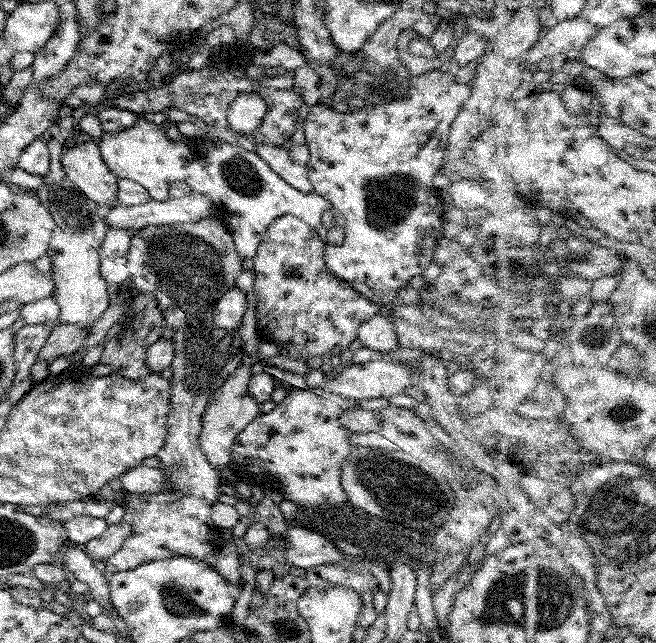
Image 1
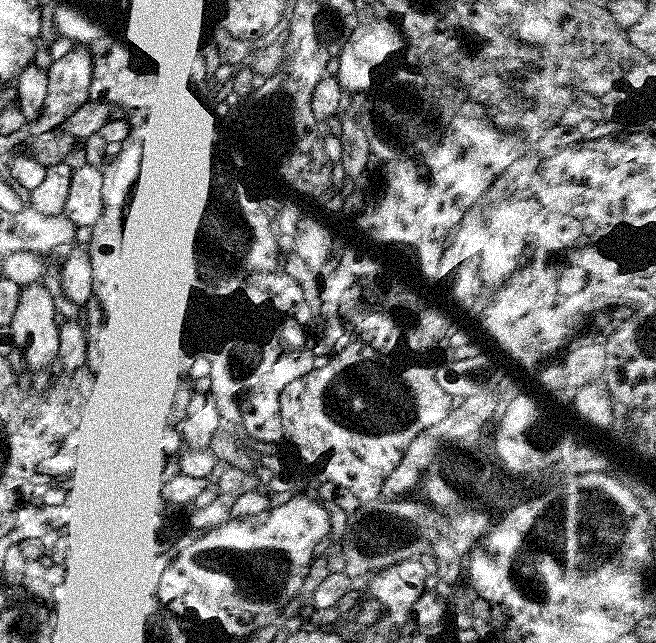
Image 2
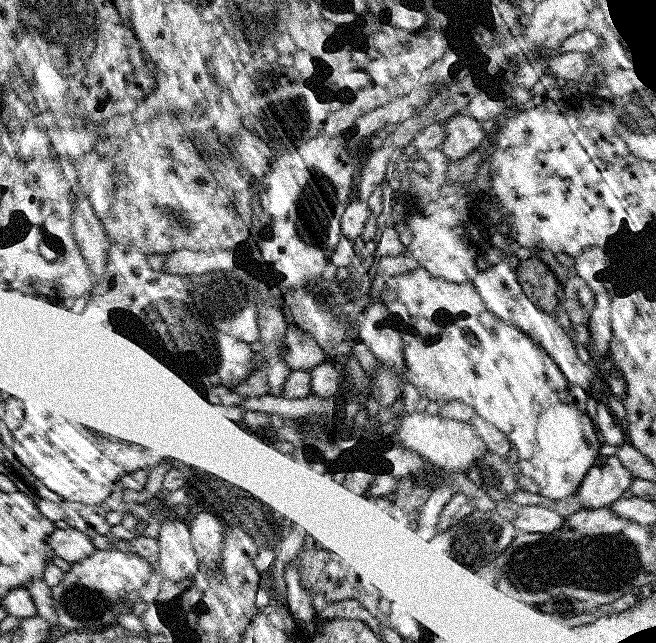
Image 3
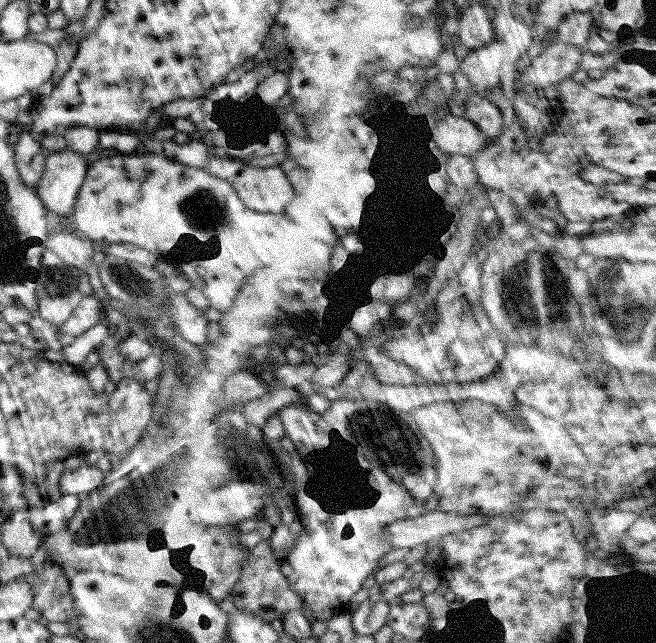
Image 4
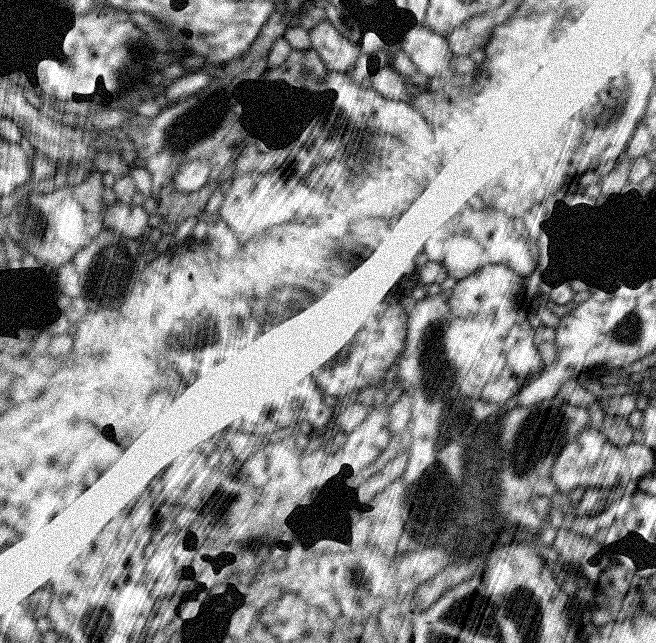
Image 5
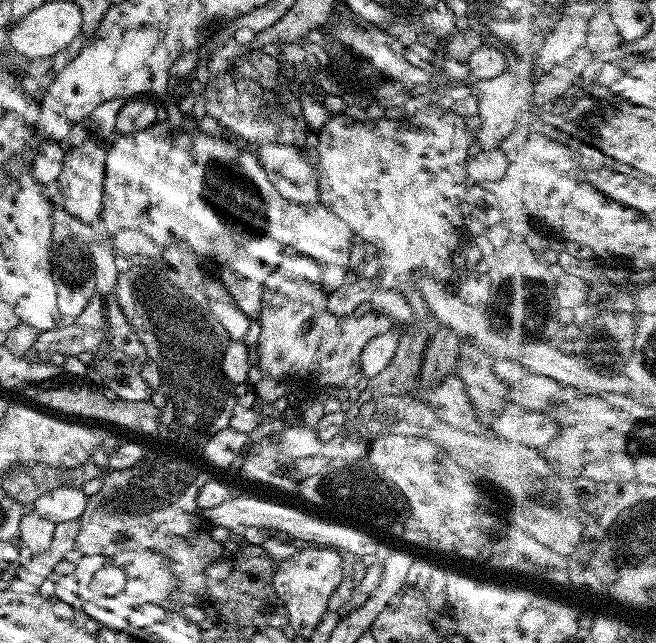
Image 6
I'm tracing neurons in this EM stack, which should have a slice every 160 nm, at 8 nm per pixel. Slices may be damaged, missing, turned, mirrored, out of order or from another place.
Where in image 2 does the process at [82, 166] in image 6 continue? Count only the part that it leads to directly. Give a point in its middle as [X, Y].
[84, 207]

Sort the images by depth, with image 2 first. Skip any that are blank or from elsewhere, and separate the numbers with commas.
2, 5, 1, 6, 4, 3

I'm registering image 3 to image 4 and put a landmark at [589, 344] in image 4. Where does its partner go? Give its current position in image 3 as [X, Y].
[236, 65]

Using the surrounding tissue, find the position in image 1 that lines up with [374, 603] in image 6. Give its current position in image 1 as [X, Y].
[388, 631]

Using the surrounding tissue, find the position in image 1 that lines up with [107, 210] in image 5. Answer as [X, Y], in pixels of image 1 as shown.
[319, 50]

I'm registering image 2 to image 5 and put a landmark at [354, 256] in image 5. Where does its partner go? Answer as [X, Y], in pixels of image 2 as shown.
[310, 325]

